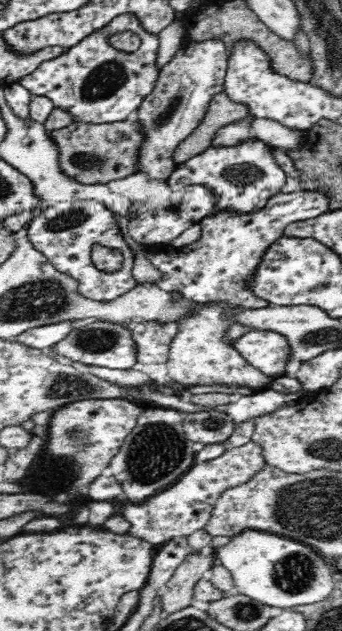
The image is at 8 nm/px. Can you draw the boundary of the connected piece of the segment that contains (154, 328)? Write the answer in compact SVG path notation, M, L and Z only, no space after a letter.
M145 321L132 328L131 335L137 343L137 362L143 364L166 362L169 345L178 331L178 323Z

